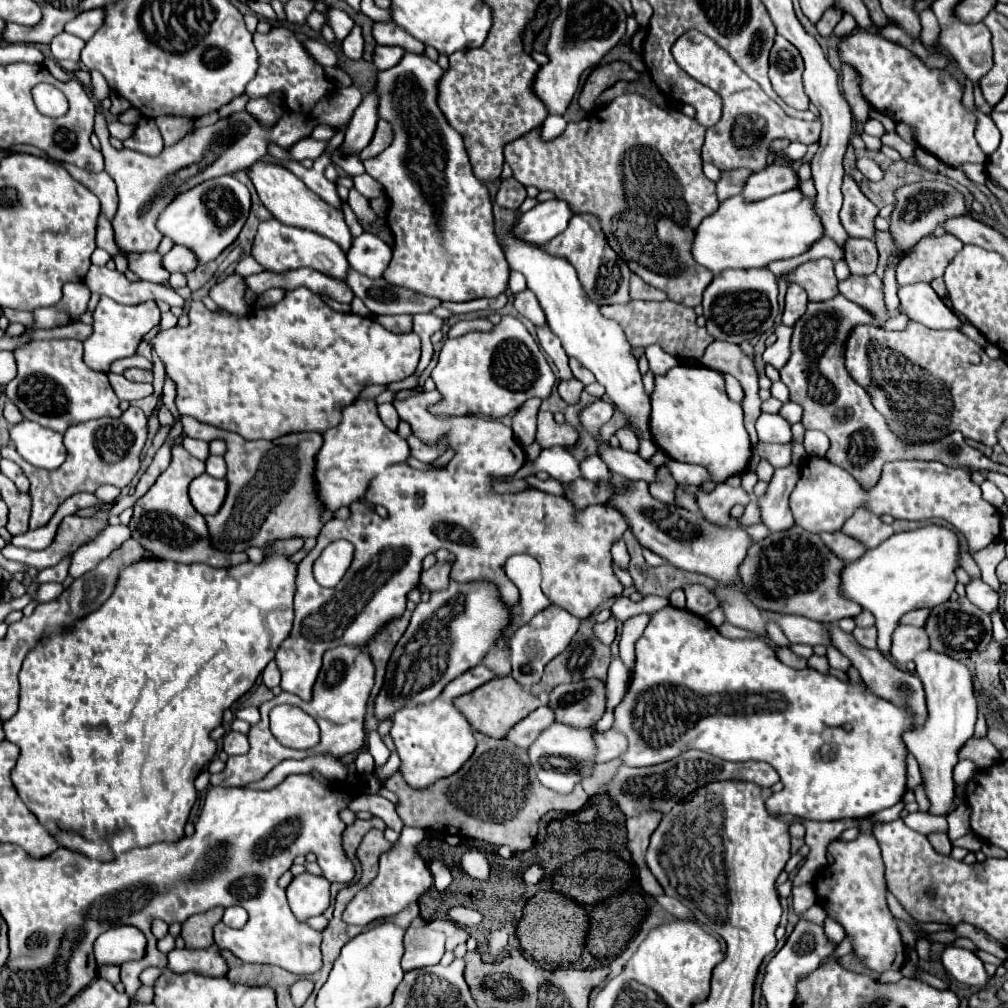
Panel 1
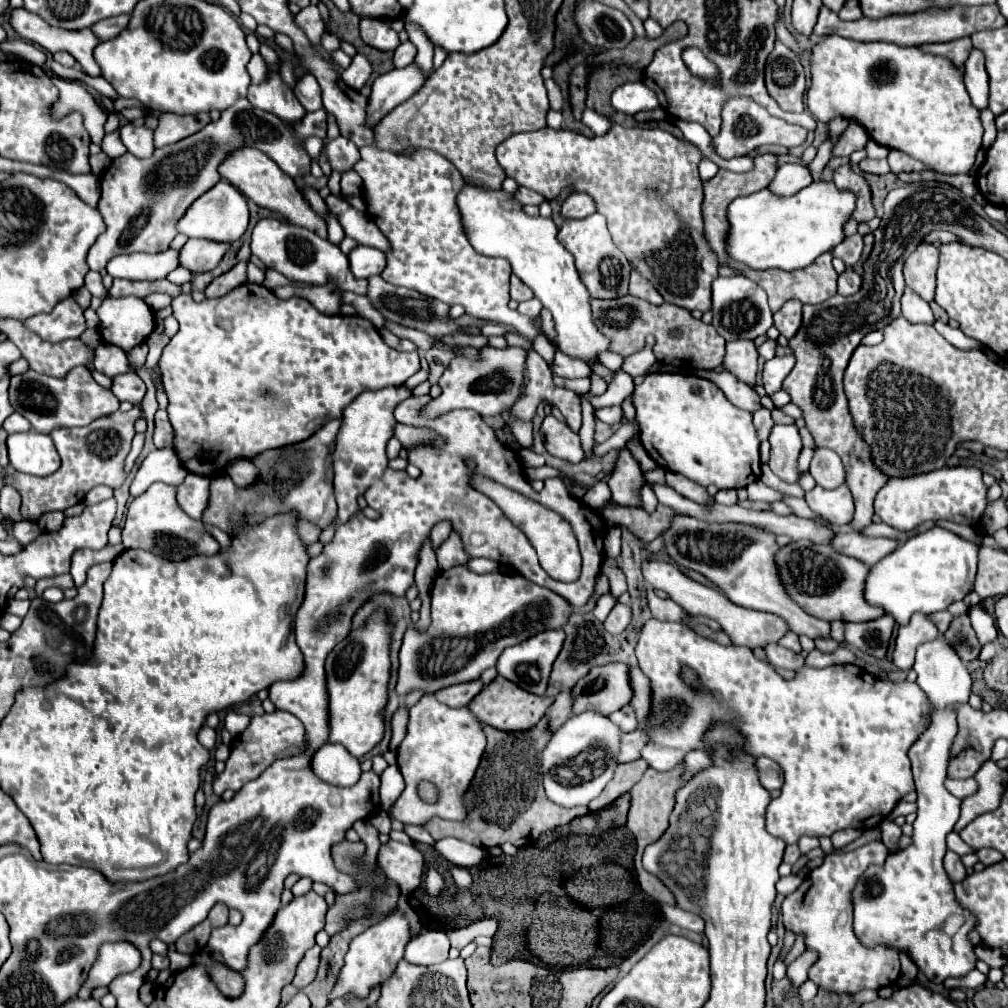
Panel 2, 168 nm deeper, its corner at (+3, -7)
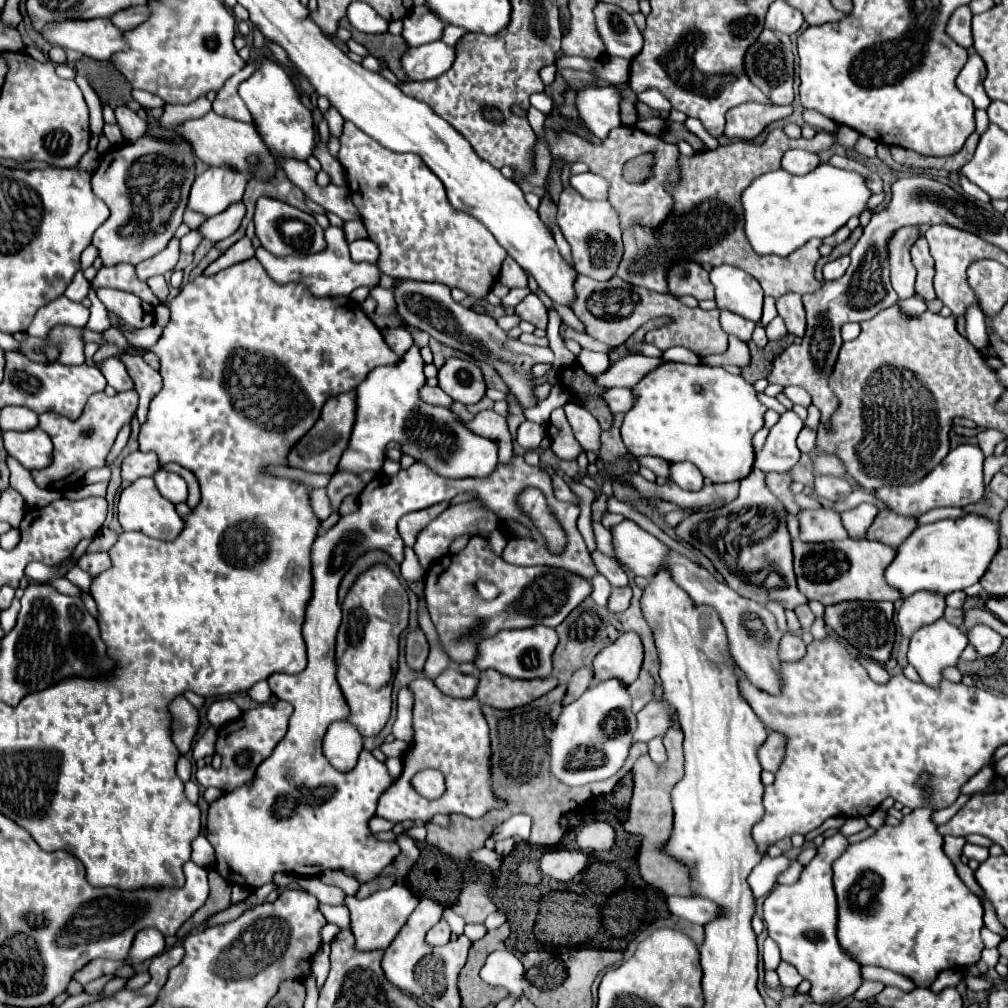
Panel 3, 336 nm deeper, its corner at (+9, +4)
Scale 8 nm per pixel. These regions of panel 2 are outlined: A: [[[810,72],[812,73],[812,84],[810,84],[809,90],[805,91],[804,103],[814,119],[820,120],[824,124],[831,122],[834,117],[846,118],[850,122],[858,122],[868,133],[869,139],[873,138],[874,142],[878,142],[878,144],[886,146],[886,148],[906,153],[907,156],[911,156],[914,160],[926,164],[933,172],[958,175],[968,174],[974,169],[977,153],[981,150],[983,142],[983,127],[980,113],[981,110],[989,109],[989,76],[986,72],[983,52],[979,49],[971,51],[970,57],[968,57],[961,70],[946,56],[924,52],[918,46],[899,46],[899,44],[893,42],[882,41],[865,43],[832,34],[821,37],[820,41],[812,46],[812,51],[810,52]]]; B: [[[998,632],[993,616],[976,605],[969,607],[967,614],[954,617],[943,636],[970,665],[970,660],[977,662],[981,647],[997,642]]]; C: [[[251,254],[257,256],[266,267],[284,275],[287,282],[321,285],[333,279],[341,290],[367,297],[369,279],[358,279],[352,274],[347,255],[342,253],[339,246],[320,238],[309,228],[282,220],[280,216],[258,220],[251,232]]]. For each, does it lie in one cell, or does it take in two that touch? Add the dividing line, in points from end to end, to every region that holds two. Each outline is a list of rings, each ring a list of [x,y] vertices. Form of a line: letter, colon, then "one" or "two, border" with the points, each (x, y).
A: two, border (962, 70), (963, 84), (970, 102), (980, 111)
B: two, border (967, 613), (971, 627), (975, 631), (975, 636), (981, 646)
C: one

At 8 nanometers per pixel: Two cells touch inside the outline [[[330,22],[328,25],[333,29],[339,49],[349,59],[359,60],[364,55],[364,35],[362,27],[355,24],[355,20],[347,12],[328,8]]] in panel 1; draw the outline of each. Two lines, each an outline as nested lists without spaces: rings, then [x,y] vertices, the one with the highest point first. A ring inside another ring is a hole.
[[[328,8],[328,11],[330,19],[328,25],[331,26],[336,35],[337,43],[340,43],[354,27],[355,20],[341,9]]]
[[[354,24],[350,33],[342,39],[342,42],[338,43],[339,49],[342,50],[345,56],[349,59],[359,60],[364,55],[364,35],[362,27],[358,24]]]

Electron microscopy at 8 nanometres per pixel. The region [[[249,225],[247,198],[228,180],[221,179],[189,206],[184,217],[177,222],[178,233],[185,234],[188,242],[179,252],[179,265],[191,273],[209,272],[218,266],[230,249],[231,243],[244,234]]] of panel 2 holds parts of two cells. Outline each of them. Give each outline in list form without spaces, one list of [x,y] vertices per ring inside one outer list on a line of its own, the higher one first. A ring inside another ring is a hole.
[[[221,179],[215,186],[212,186],[202,194],[200,198],[196,199],[192,205],[189,206],[184,217],[177,222],[178,233],[185,234],[187,238],[201,238],[207,240],[214,240],[218,242],[234,243],[244,234],[249,225],[249,206],[247,198],[239,192],[238,188],[230,184],[228,180]]]
[[[190,238],[179,252],[179,265],[191,273],[209,272],[218,266],[231,243]]]

